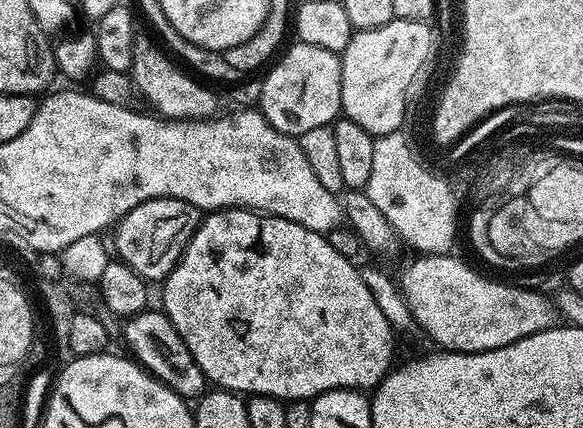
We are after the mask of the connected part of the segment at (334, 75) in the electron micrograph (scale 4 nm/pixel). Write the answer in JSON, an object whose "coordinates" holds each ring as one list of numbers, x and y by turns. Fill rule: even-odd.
{"coordinates":[[300,41,293,43,291,48,288,46,270,64,266,72,268,75,262,76,263,88,257,107,271,122,272,127,286,135,298,137,309,129,330,127,336,119,340,118,343,110,341,105,343,61,338,54,318,45,309,45]]}

